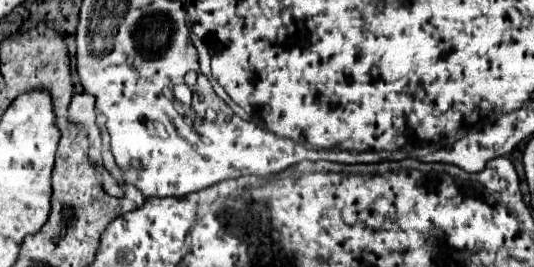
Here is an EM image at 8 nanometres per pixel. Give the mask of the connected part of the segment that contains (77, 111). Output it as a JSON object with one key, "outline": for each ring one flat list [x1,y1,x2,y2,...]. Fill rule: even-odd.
{"outline":[[78,93,72,97,68,105,68,119,74,125,86,127,88,131,88,145,90,145,90,157,102,165,102,157,96,149,100,149,100,131,96,125,96,109,94,109,94,97,88,93]]}

